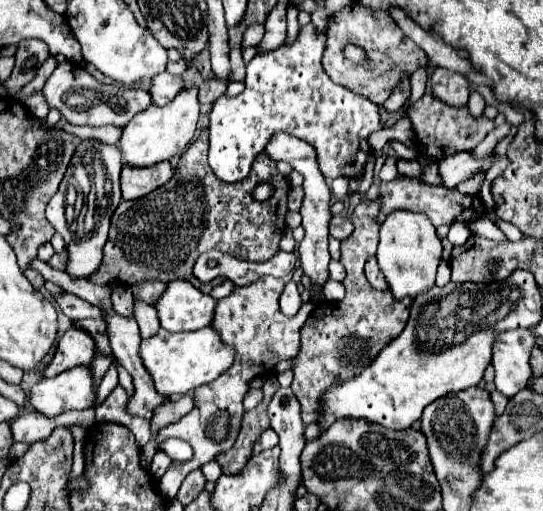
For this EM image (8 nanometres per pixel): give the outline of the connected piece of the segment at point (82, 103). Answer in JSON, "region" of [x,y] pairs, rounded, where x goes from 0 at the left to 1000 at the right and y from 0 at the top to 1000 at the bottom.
{"region":[[[114,121],[99,137],[99,145],[88,153],[81,168],[81,188],[88,196],[92,211],[107,211],[114,227],[140,247],[232,247],[250,223],[265,219],[265,211],[276,207],[276,184],[265,176],[236,172],[225,164],[188,164],[177,153],[169,153],[158,133],[136,129],[133,121]]]}

